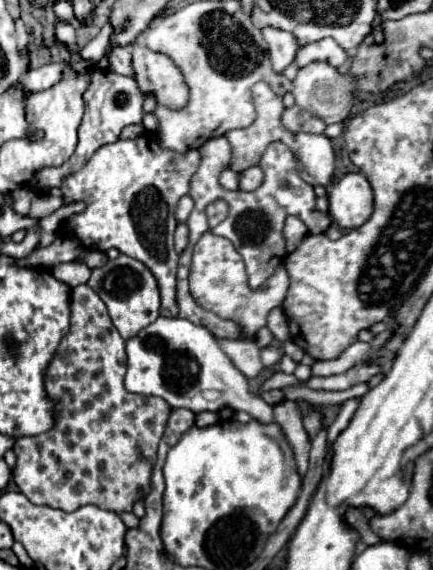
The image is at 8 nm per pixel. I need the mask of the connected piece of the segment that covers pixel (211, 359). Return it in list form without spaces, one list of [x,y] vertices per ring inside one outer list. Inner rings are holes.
[[[157,317],[149,327],[127,339],[127,377],[125,387],[131,393],[155,395],[173,409],[189,409],[193,413],[219,411],[231,407],[247,411],[259,423],[275,423],[273,407],[259,395],[249,393],[245,375],[223,353],[217,339],[201,325],[181,317]]]

